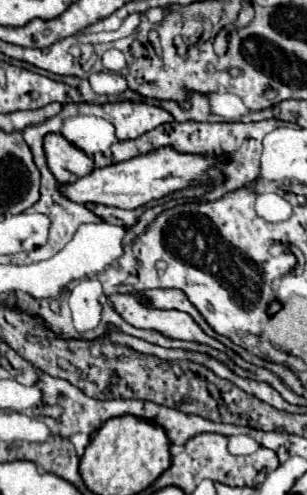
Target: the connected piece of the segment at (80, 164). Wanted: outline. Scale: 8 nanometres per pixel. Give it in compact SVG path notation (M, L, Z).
M48 134L44 138L44 150L48 158L48 168L60 184L72 184L82 176L92 174L92 158L80 152L74 144L64 140L60 134Z

